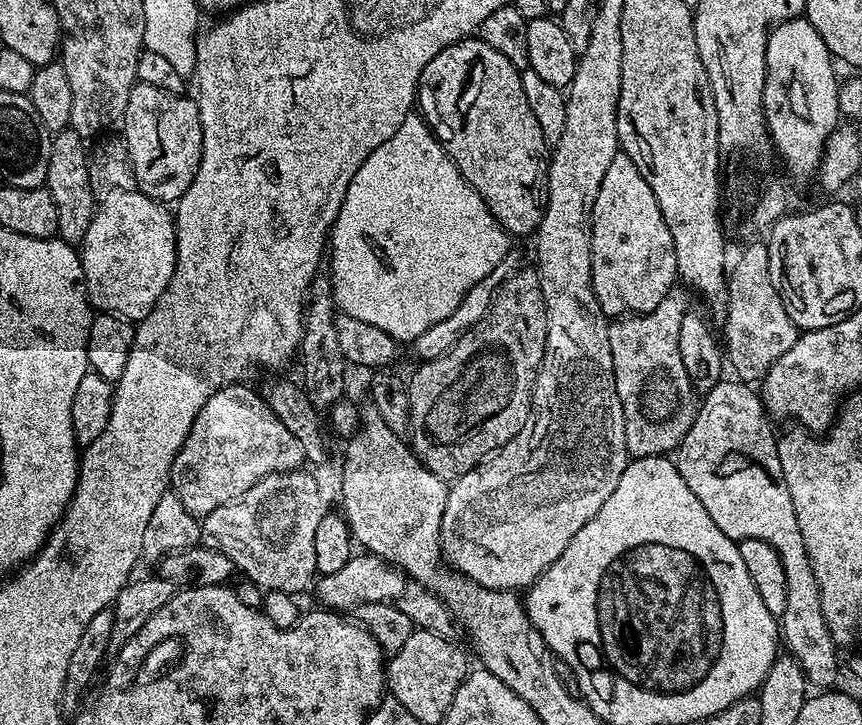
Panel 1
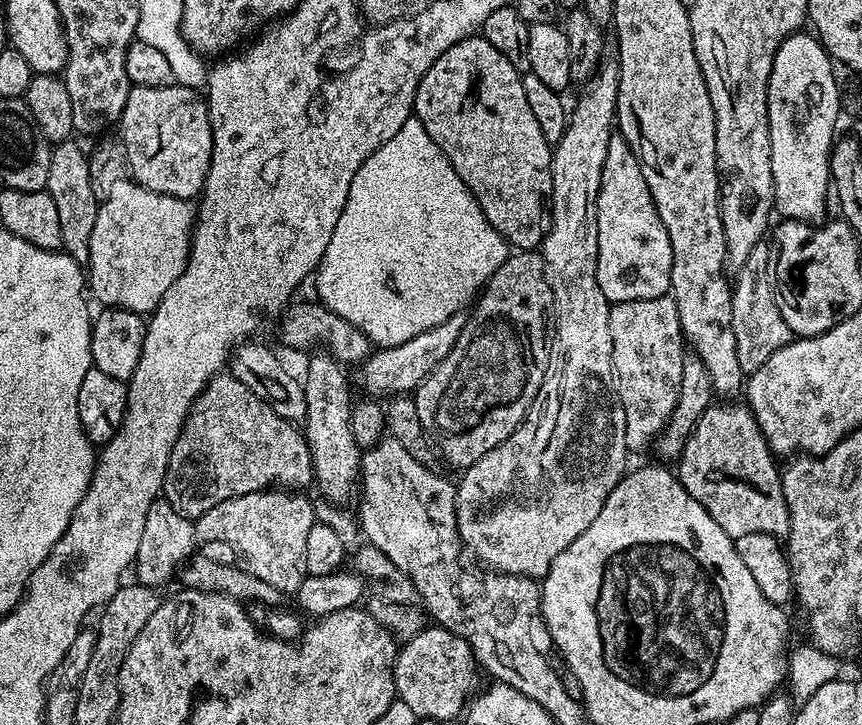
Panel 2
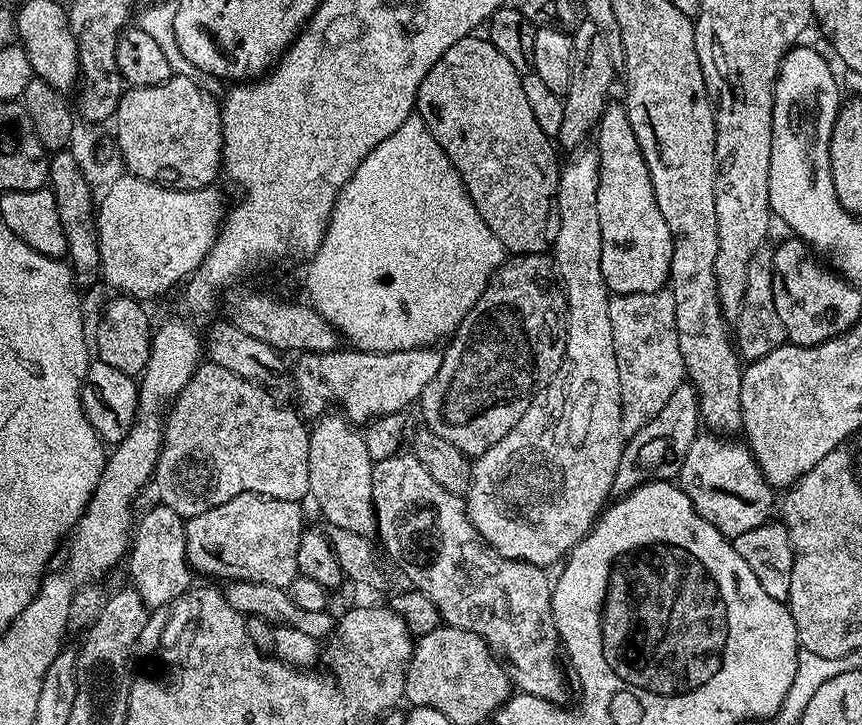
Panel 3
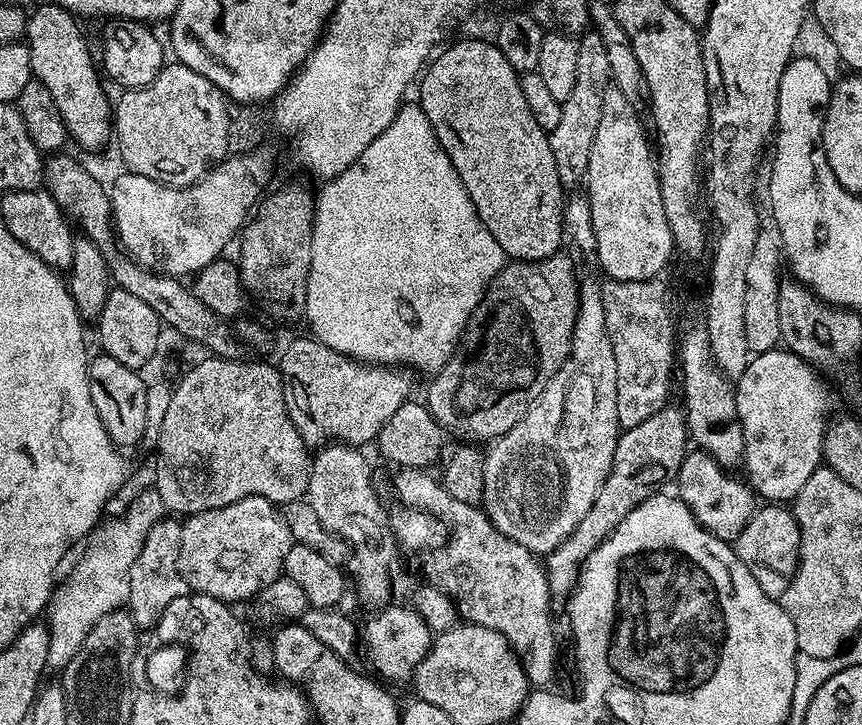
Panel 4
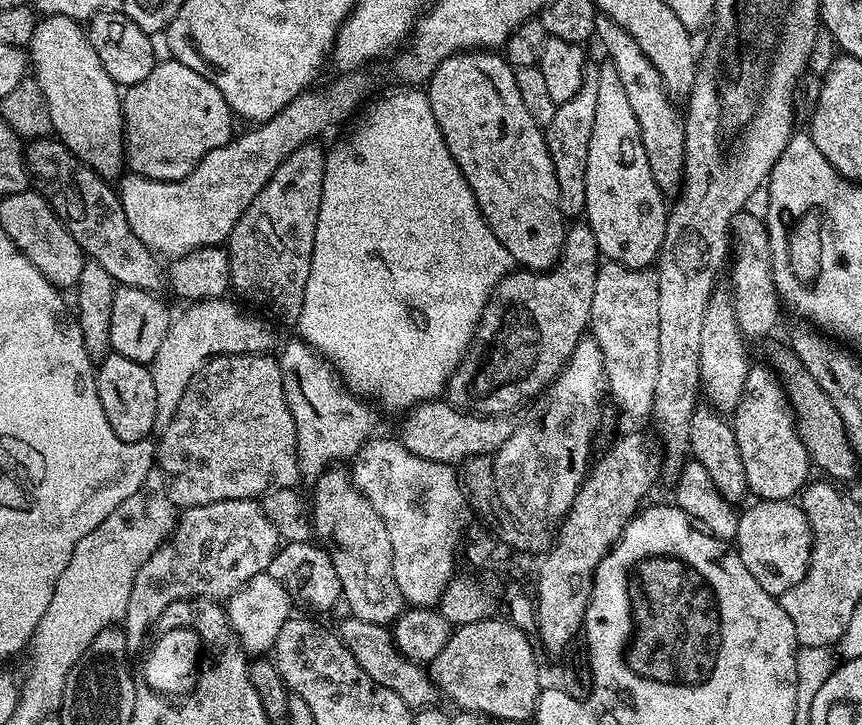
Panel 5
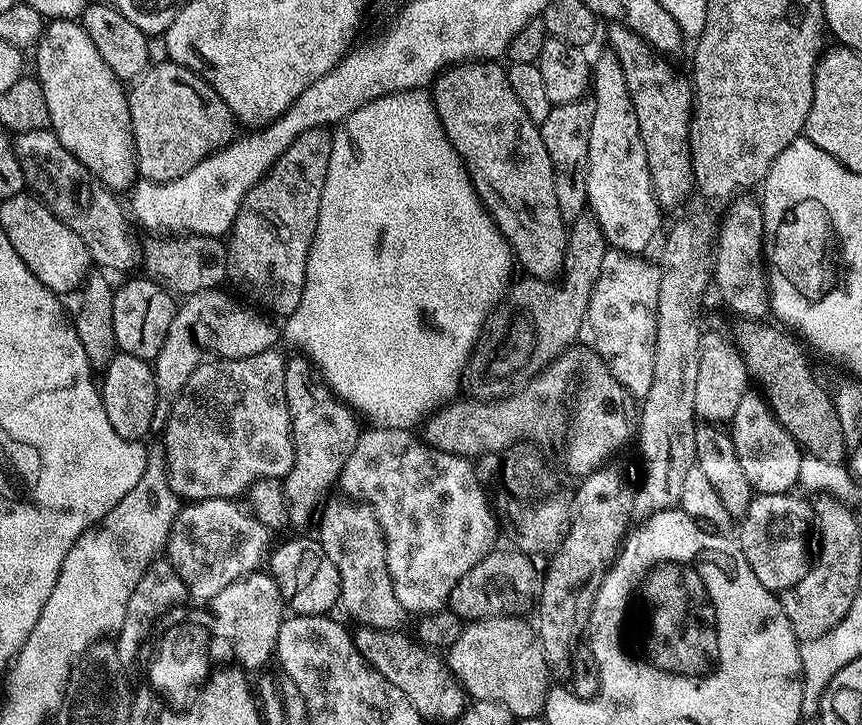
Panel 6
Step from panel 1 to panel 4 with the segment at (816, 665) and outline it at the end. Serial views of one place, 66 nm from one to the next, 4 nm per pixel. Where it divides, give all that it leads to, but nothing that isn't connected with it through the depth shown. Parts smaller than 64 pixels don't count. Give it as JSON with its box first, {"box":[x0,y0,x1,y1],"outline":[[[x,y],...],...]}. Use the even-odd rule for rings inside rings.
{"box":[674,451,758,541],"outline":[[[689,451],[674,484],[680,487],[678,498],[694,514],[696,522],[720,540],[735,541],[758,507],[758,497],[752,491],[751,484],[743,479],[740,481],[736,474],[723,468],[709,452]]]}

